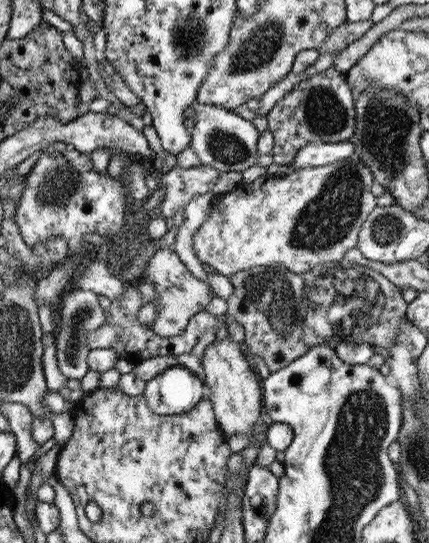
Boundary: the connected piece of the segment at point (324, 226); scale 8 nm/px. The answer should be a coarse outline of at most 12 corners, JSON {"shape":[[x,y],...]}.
{"shape":[[355,156],[214,195],[193,234],[230,276],[339,262],[376,206]]}

